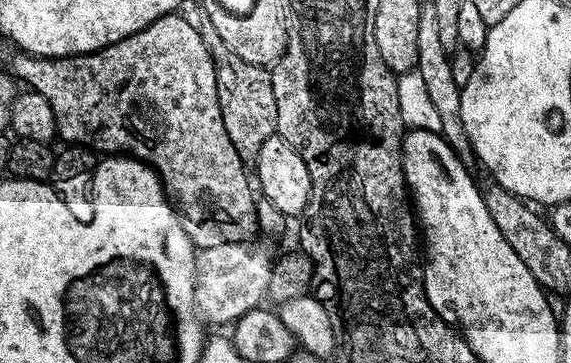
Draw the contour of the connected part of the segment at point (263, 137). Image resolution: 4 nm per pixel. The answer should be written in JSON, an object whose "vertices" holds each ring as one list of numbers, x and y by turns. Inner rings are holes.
{"vertices":[[208,19,202,20,199,25,203,43,207,43,213,63,217,66,217,94,223,127,227,127,227,139,235,143,235,151,239,151,239,159,246,163,256,162,259,147,267,143,277,131,277,112,275,111,275,87,273,74,264,65,252,65,239,55,235,55,219,39,219,31,211,27]]}

